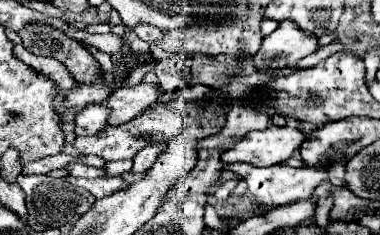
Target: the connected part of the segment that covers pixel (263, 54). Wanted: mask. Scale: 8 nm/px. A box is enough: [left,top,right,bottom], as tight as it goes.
[252,22,316,68]

